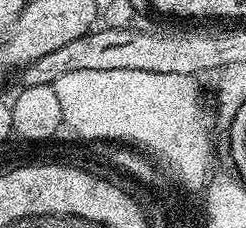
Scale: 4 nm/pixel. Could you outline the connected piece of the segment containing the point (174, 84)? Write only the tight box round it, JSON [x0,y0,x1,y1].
[52,69,212,192]

